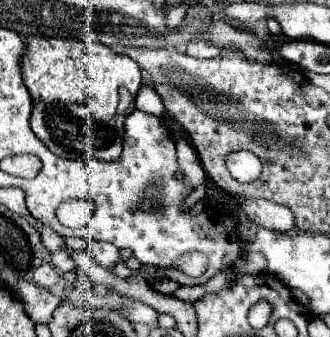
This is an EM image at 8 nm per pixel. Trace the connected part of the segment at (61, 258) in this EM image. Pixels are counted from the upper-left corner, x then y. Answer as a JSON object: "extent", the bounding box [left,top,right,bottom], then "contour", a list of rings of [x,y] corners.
{"extent":[52,249,76,273],"contour":[[[60,249],[60,251],[56,251],[56,253],[52,255],[52,265],[54,265],[58,271],[62,271],[62,273],[76,269],[76,267],[74,267],[74,259],[70,257],[70,253],[68,253],[66,249]]]}

